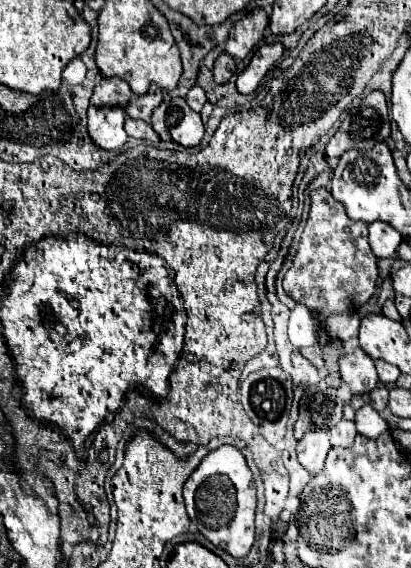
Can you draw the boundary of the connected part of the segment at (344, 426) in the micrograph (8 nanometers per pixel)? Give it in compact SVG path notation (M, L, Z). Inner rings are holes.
M345 419L341 423L337 423L335 427L331 427L329 433L331 433L331 445L333 447L351 447L355 441L355 435L357 435L355 423L345 421Z

